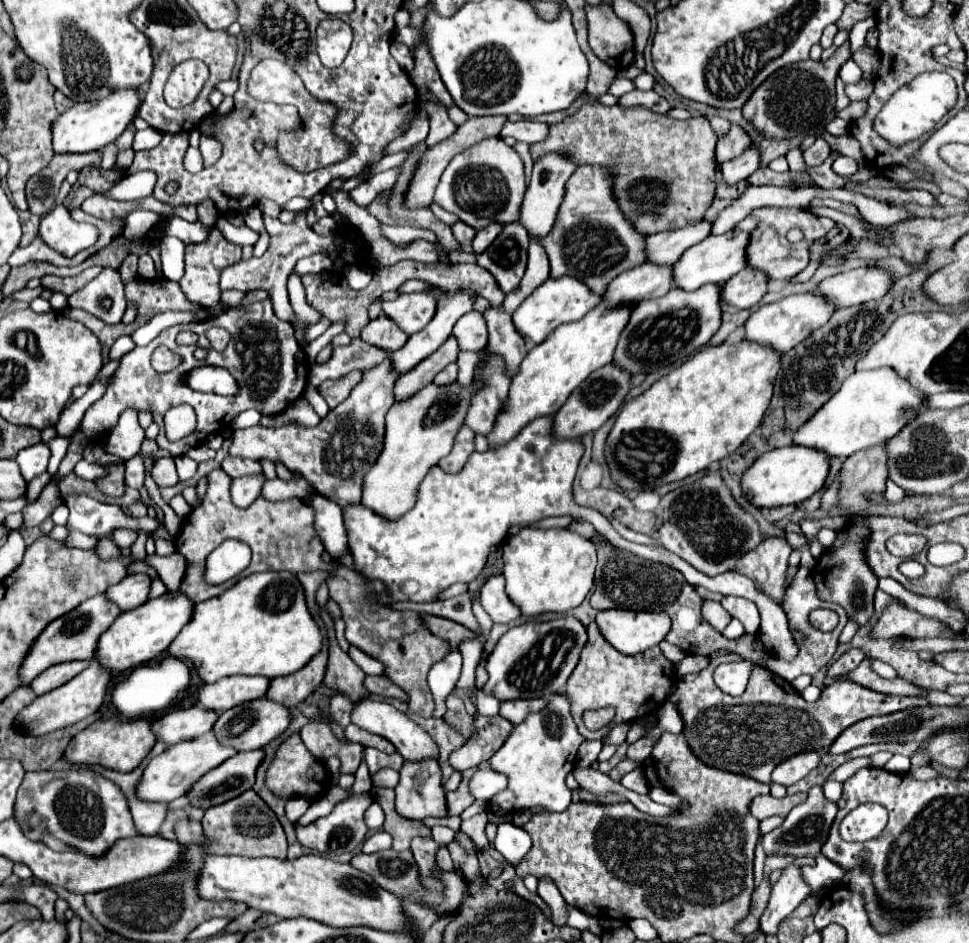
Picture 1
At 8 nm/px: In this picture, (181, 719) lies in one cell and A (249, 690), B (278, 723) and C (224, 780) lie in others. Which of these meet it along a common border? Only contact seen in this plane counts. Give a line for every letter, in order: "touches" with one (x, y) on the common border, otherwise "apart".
A: touches (206, 711)
B: touches (213, 724)
C: apart

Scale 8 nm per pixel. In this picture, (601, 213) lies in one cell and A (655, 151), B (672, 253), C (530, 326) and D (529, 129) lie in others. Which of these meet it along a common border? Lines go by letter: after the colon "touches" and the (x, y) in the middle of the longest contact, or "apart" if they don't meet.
A: touches (614, 197)
B: touches (643, 249)
C: touches (578, 280)
D: apart

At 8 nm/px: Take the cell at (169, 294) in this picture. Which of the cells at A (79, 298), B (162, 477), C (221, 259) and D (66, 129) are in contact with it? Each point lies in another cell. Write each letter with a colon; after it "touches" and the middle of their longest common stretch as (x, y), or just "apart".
A: touches (124, 293)
B: apart
C: touches (188, 298)
D: apart

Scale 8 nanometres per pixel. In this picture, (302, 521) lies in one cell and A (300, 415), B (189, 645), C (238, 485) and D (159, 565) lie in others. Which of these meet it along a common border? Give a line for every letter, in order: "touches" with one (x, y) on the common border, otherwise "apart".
A: apart
B: touches (242, 578)
C: touches (234, 503)
D: touches (185, 568)

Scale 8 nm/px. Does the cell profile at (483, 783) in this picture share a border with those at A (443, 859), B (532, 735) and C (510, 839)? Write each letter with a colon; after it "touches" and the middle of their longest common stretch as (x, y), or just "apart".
A: apart
B: touches (502, 774)
C: apart

